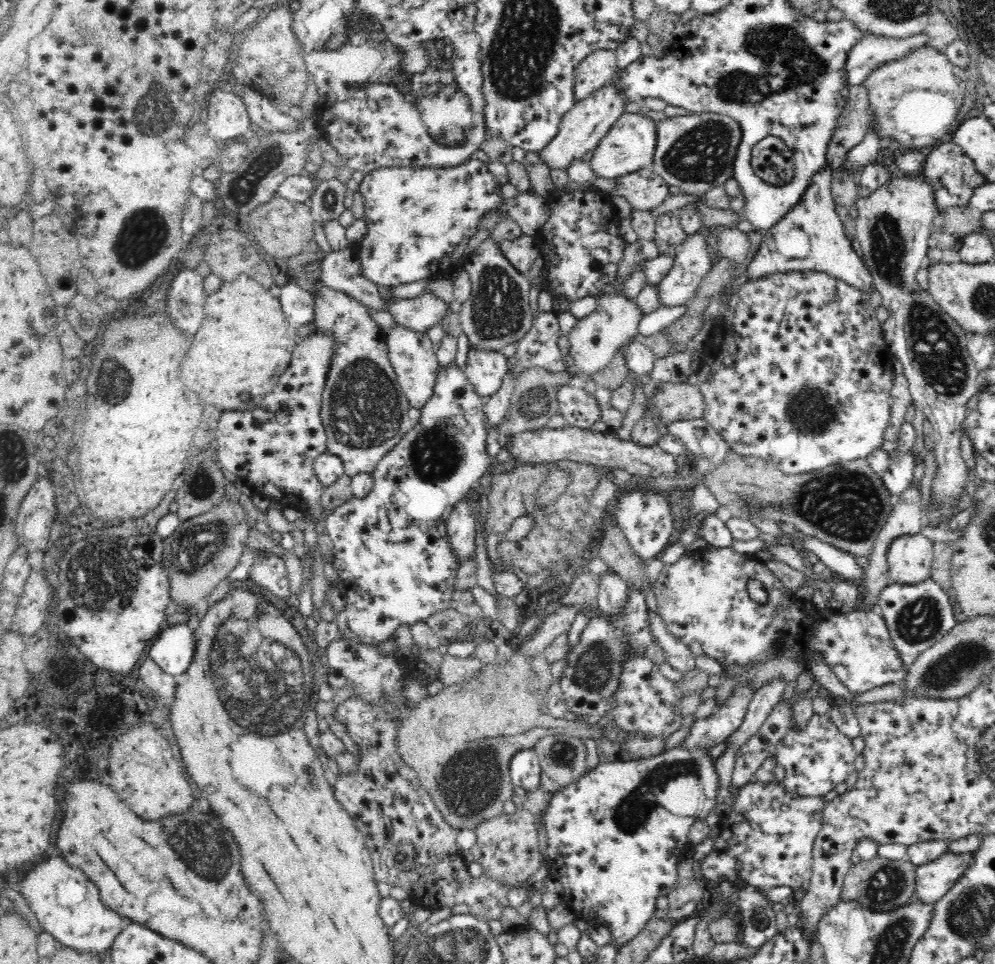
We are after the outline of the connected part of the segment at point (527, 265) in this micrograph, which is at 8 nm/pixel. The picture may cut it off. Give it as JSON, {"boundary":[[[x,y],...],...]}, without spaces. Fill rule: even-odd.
{"boundary":[[[522,235],[514,240],[504,240],[499,243],[502,254],[520,274],[530,272],[536,258],[541,256],[539,249],[534,244],[530,235]]]}

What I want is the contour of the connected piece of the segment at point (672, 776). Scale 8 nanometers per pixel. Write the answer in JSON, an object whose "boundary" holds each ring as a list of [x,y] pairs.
{"boundary":[[[681,744],[666,750],[659,755],[645,759],[632,759],[631,761],[618,760],[616,762],[601,761],[596,767],[584,773],[576,782],[558,788],[550,798],[548,808],[543,814],[543,825],[546,828],[547,853],[549,877],[560,882],[563,887],[563,902],[570,908],[577,918],[590,916],[600,918],[602,926],[606,927],[618,947],[622,947],[634,940],[653,917],[656,907],[656,900],[659,896],[667,896],[676,886],[678,881],[678,865],[688,848],[688,832],[691,826],[698,820],[704,819],[712,811],[715,804],[716,790],[719,787],[719,778],[715,769],[715,762],[708,756],[708,749],[694,748],[686,750]]]}

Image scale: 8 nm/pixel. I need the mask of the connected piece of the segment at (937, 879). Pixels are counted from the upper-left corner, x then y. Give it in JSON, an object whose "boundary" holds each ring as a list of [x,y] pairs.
{"boundary":[[[944,852],[940,858],[916,868],[916,892],[914,900],[932,905],[940,901],[973,861],[976,852],[953,854]]]}

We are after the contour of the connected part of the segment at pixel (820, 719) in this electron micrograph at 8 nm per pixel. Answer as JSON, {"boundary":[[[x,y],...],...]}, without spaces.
{"boundary":[[[814,713],[804,729],[798,729],[793,720],[788,734],[776,744],[770,756],[776,759],[773,782],[784,785],[786,792],[802,797],[823,797],[856,771],[859,754],[848,738],[830,719],[828,714]]]}

